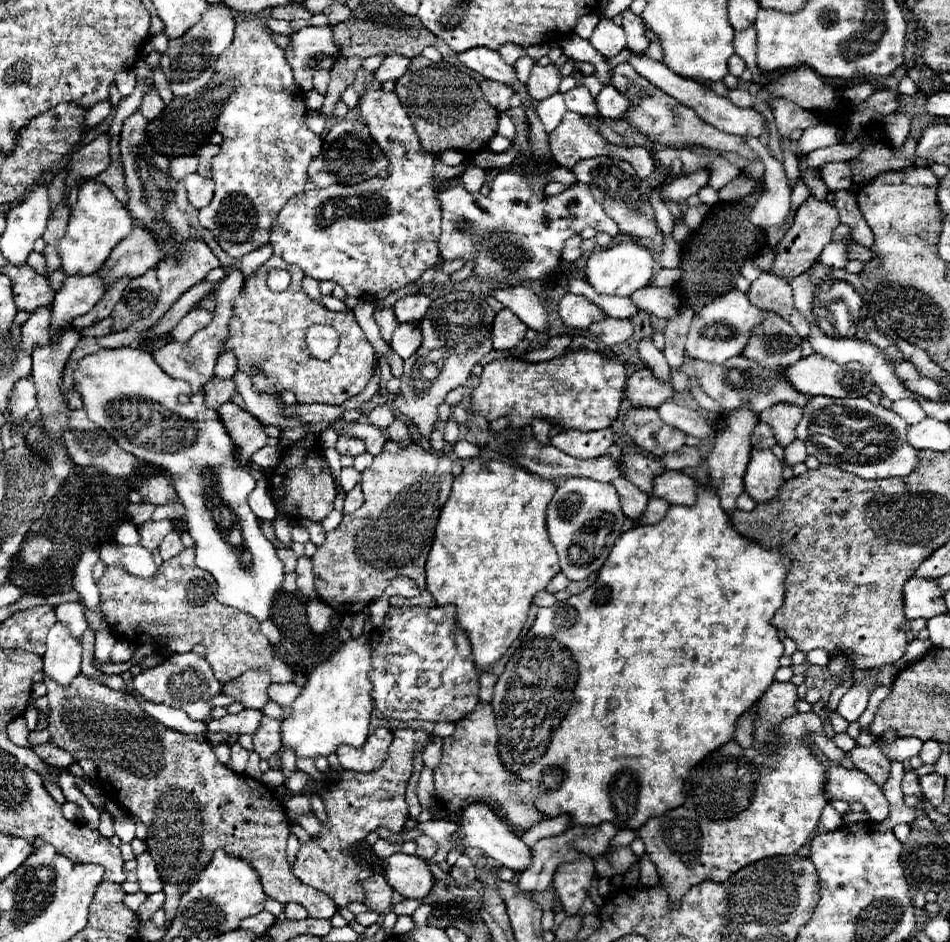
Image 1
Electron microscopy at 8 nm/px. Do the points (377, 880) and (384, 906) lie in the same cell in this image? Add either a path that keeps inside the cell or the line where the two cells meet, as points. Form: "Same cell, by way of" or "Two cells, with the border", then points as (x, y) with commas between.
Same cell, by way of (386, 893)

